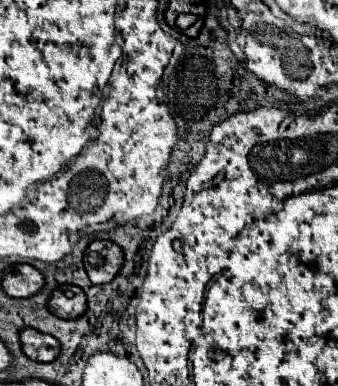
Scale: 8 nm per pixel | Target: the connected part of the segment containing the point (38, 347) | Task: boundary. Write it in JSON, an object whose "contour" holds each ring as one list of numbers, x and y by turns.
{"contour":[[25,328,21,332,23,352,37,362,53,362,61,354,61,344,51,334,37,332,33,328]]}

